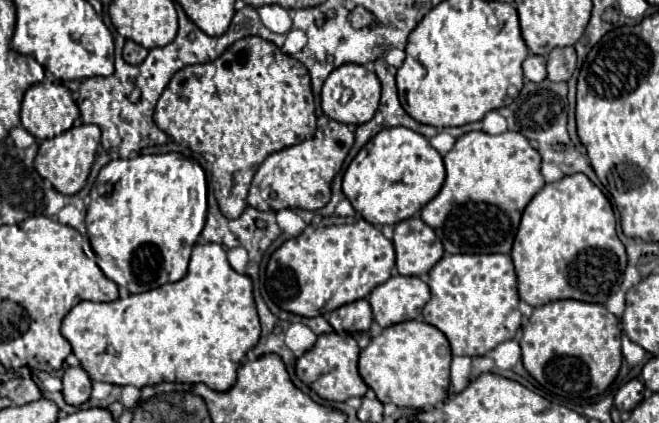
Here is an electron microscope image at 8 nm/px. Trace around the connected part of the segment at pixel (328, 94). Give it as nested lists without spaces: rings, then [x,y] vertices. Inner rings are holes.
[[[348,63],[348,65],[334,69],[322,87],[322,111],[330,119],[344,123],[344,125],[362,125],[366,121],[370,121],[378,109],[378,103],[380,103],[380,81],[378,81],[376,73],[368,71],[362,65]],[[344,89],[350,89],[352,97],[348,99],[346,105],[340,105],[340,95],[344,95]]]

